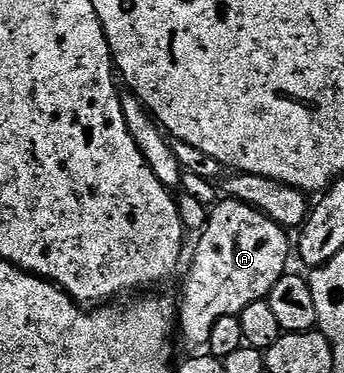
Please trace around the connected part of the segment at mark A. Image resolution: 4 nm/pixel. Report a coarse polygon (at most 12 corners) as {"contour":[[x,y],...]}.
{"contour":[[238,199],[212,204],[179,299],[179,335],[268,300],[291,235]]}

